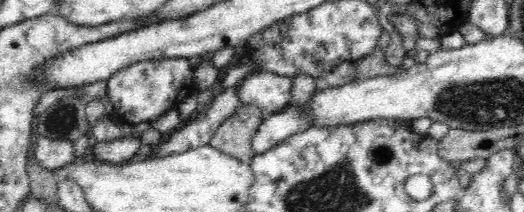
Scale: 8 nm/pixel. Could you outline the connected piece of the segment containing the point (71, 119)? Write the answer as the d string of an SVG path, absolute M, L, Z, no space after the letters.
M105 80L86 84L80 97L65 95L54 102L35 118L37 137L71 140L75 143L82 135L90 135L91 127L85 115L85 108L91 100L107 98L107 84L108 81Z

